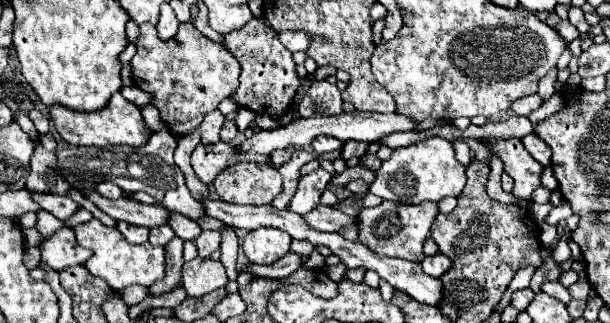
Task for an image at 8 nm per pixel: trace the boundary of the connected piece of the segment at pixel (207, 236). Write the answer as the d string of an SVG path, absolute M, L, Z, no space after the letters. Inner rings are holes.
M202 231L194 243L200 251L200 257L206 259L206 257L210 257L212 251L216 251L220 247L220 233L218 231Z

